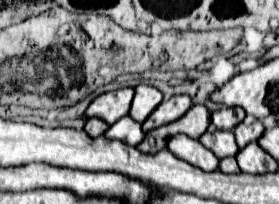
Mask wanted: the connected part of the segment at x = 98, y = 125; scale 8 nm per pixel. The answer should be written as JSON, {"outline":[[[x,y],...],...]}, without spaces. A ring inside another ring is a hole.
{"outline":[[[87,118],[85,122],[85,132],[91,136],[91,138],[97,138],[101,134],[105,134],[105,130],[109,128],[109,124],[101,118]]]}

